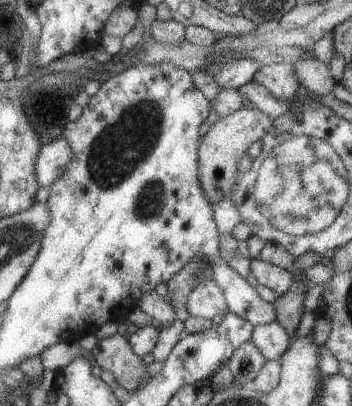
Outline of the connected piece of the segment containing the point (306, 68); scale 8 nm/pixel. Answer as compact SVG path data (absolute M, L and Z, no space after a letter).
M316 57L300 58L292 67L299 87L301 86L316 97L320 98L331 93L336 85L331 78L328 65Z

